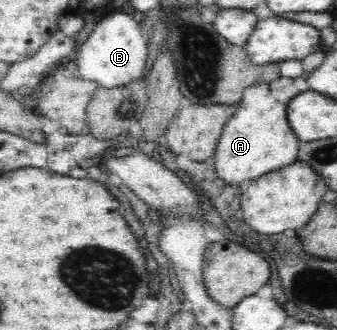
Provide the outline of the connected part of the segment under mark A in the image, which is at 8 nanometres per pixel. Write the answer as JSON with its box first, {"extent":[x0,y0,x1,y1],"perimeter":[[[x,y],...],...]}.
{"extent":[215,76,309,186],"perimeter":[[[280,76],[272,82],[246,87],[233,117],[225,123],[215,149],[215,172],[227,183],[244,186],[261,175],[281,169],[297,160],[299,140],[287,121],[287,103],[293,96],[309,90],[301,77]]]}

